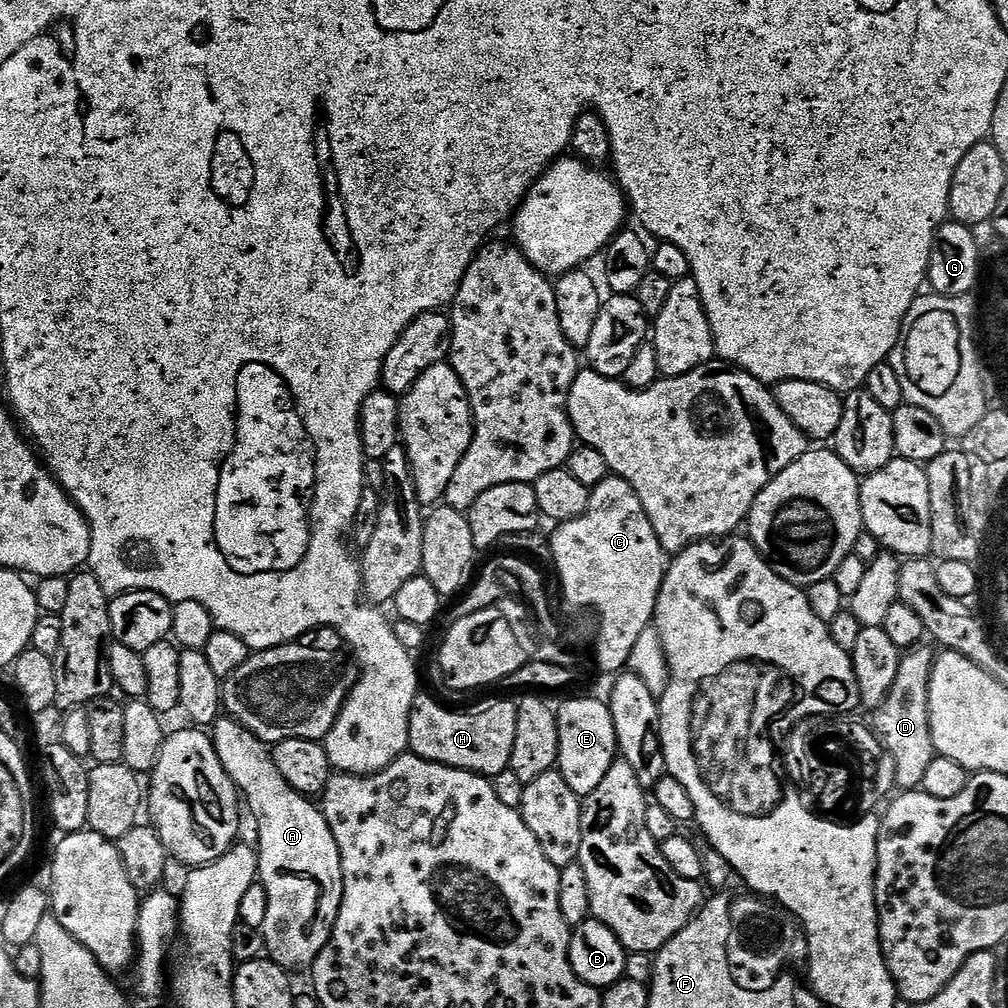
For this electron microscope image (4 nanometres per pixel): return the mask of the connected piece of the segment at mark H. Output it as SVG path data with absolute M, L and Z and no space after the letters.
M417 695L410 714L410 734L408 747L411 755L421 756L430 762L445 764L451 768L461 768L467 772L476 772L479 776L496 778L500 772L510 768L514 754L514 734L518 730L517 701L500 700L489 706L485 712L451 712L443 708L432 696Z

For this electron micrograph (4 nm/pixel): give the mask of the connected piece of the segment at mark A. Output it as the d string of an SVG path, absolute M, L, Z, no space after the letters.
M221 718L211 725L212 745L216 748L218 758L226 774L235 782L237 789L257 816L256 824L260 827L260 844L258 843L258 880L266 890L266 922L263 926L264 947L267 955L275 964L283 968L311 969L318 954L328 945L328 939L338 918L338 910L345 907L344 867L340 861L338 842L326 822L323 811L316 808L311 799L302 792L296 792L282 778L282 770L274 762L269 745L264 745L252 732L244 729L241 721Z

